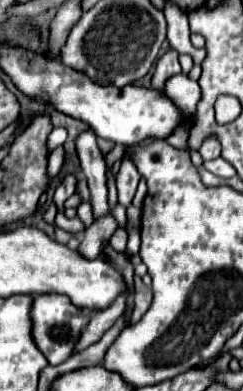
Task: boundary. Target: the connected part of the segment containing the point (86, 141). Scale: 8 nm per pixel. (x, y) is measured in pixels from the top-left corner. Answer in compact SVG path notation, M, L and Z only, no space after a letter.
M91 128L81 132L75 140L75 146L77 146L83 174L89 182L93 214L95 214L95 218L99 218L99 216L107 214L109 208L107 208L107 186L105 186L105 160L97 146L95 132Z

